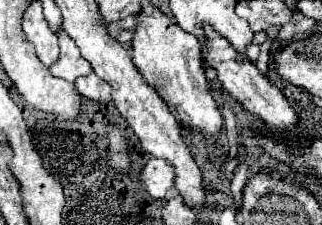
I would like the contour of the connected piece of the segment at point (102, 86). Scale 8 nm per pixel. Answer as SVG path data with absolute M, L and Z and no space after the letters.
M89 74L89 78L79 78L75 86L85 98L93 102L101 102L101 104L111 102L111 86L103 82L97 74Z

